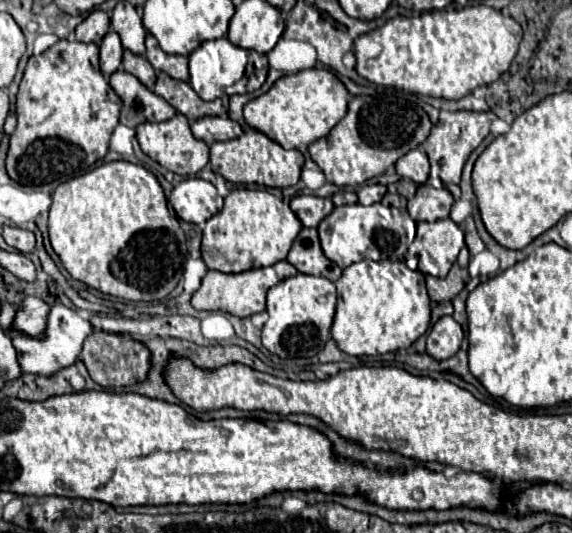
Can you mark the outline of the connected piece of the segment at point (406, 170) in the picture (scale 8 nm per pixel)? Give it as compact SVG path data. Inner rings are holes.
M418 147L418 149L412 149L408 151L406 155L402 155L398 161L396 161L396 173L400 177L406 177L406 179L412 179L414 183L424 183L428 179L428 173L430 173L430 163L428 163L428 157L426 153Z

